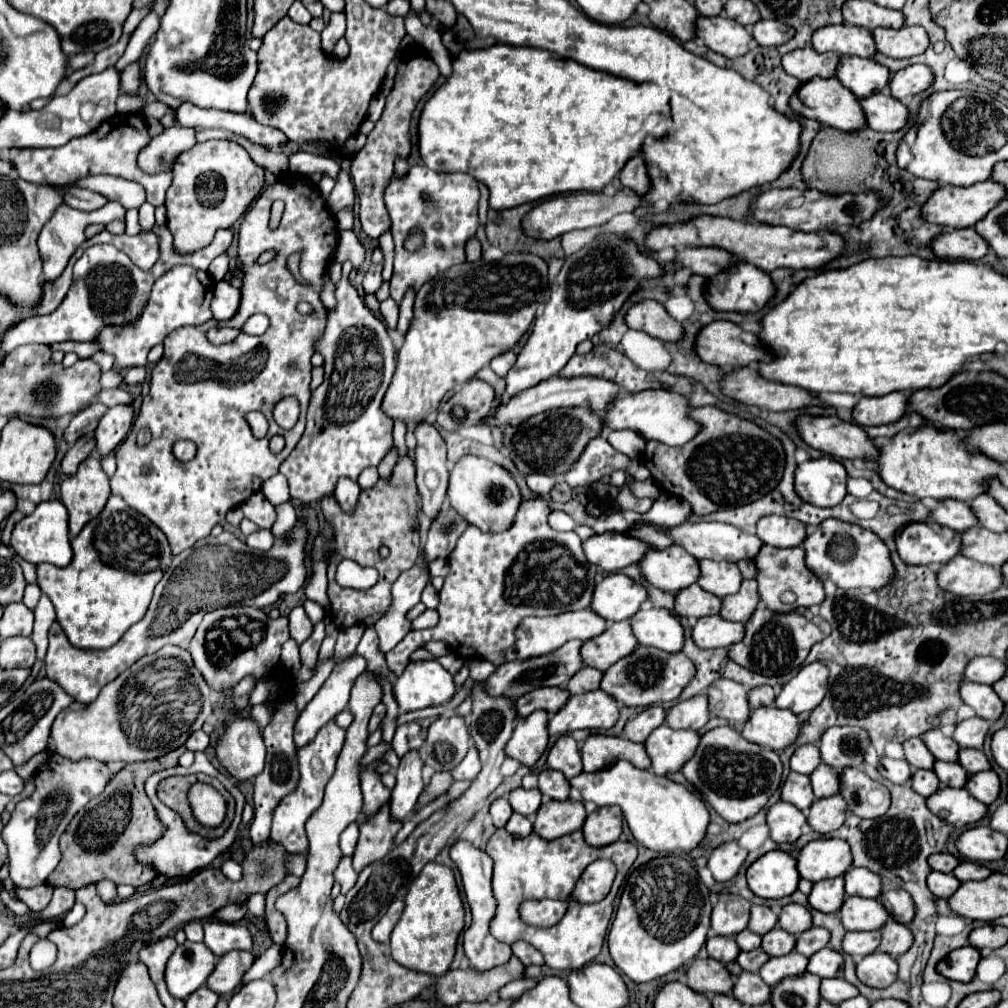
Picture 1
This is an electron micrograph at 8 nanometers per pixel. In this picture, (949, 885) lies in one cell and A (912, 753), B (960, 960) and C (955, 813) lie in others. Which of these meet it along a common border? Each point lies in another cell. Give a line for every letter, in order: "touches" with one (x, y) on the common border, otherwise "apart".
A: apart
B: apart
C: apart

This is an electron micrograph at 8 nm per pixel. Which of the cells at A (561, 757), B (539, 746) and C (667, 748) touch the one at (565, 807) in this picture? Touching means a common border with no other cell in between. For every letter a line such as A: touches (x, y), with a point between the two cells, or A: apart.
A: apart
B: apart
C: apart

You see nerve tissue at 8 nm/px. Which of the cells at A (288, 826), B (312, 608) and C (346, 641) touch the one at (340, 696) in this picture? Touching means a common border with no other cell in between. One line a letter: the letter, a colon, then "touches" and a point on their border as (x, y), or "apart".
A: touches (315, 735)
B: apart
C: touches (345, 659)

